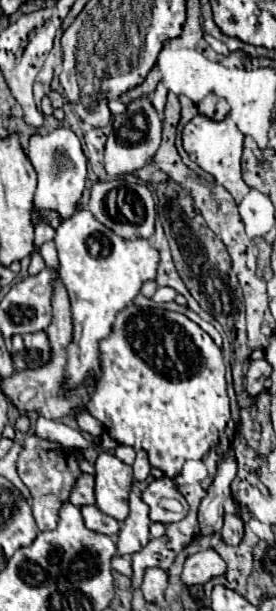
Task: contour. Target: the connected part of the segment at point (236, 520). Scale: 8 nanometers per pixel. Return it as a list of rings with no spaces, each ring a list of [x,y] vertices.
[[[225,514],[225,524],[221,530],[221,538],[231,544],[237,546],[243,540],[243,520],[235,514]]]

